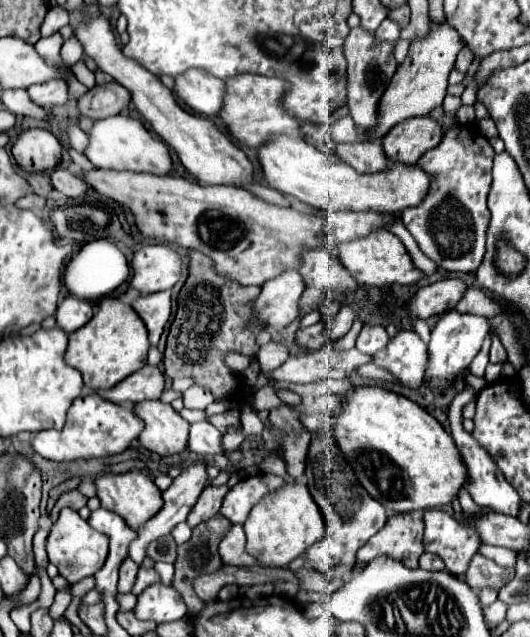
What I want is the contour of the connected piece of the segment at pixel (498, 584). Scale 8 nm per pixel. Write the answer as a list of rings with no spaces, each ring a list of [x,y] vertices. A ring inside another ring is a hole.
[[[476,554],[470,562],[470,568],[466,572],[466,582],[470,588],[502,588],[504,584],[508,584],[514,578],[514,570],[508,568],[500,568],[496,562],[488,560],[482,554]]]

